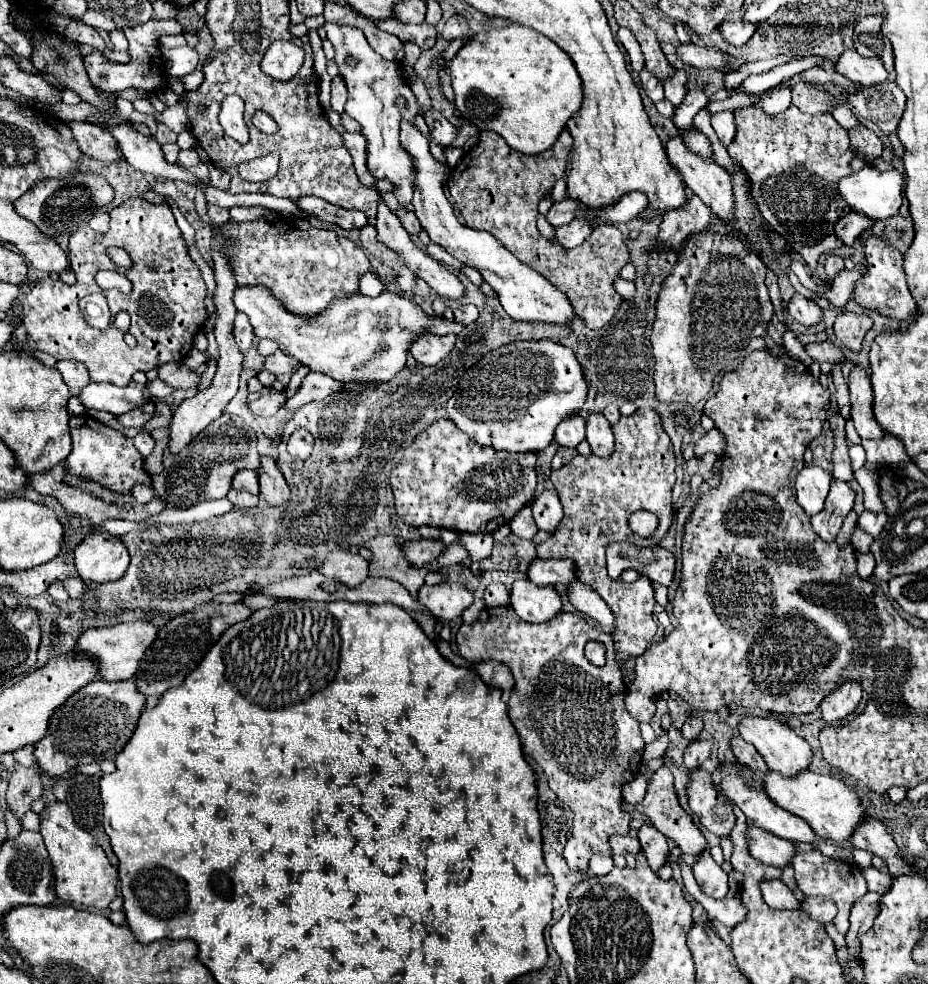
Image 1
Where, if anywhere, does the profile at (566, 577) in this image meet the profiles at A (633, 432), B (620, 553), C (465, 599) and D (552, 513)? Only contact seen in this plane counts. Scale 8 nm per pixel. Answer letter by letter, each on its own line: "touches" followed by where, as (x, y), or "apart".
A: touches (574, 564)
B: apart
C: apart
D: apart

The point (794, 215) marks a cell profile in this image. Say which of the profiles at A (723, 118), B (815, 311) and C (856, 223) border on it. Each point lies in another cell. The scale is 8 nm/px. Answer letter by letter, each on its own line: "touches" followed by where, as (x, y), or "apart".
A: touches (736, 129)
B: apart
C: touches (836, 224)

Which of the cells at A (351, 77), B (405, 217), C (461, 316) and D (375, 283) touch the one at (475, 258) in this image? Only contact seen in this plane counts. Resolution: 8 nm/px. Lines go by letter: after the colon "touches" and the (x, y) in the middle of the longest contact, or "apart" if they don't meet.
A: touches (410, 158)
B: touches (417, 218)
C: apart
D: apart

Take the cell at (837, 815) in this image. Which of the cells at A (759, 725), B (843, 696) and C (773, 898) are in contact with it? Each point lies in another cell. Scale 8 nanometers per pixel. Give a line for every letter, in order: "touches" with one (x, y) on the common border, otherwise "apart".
A: touches (787, 776)
B: apart
C: apart

